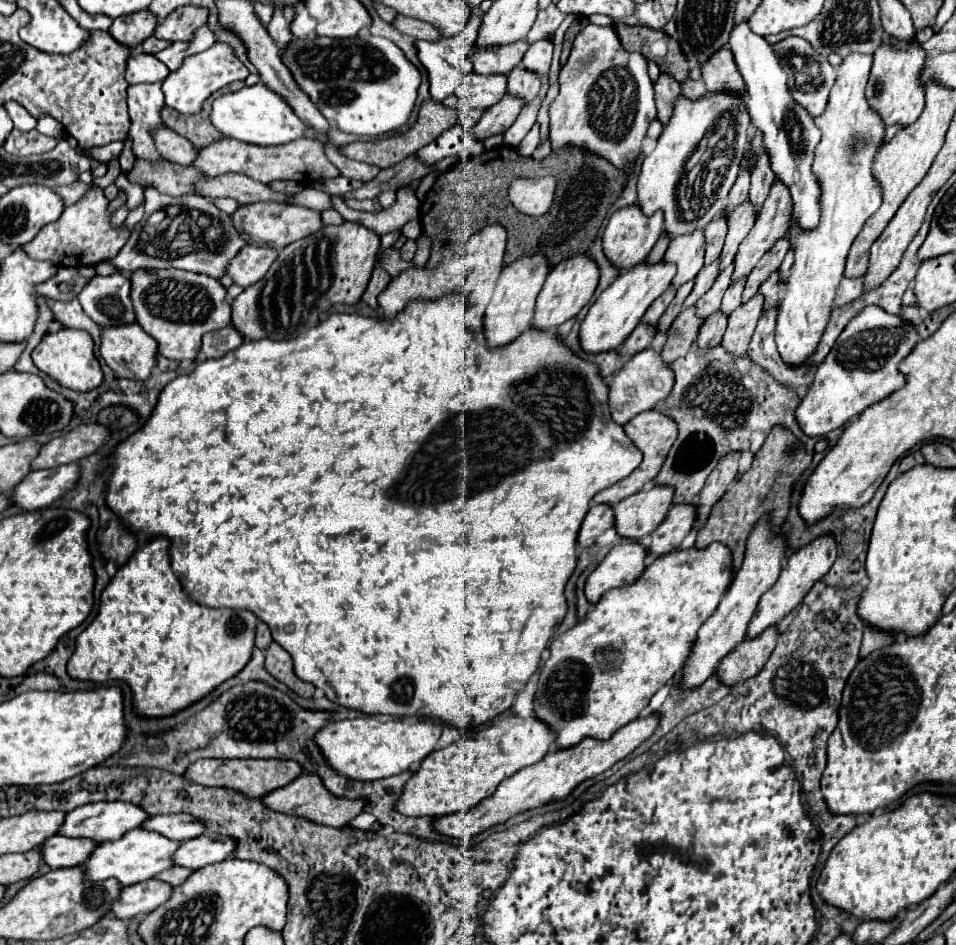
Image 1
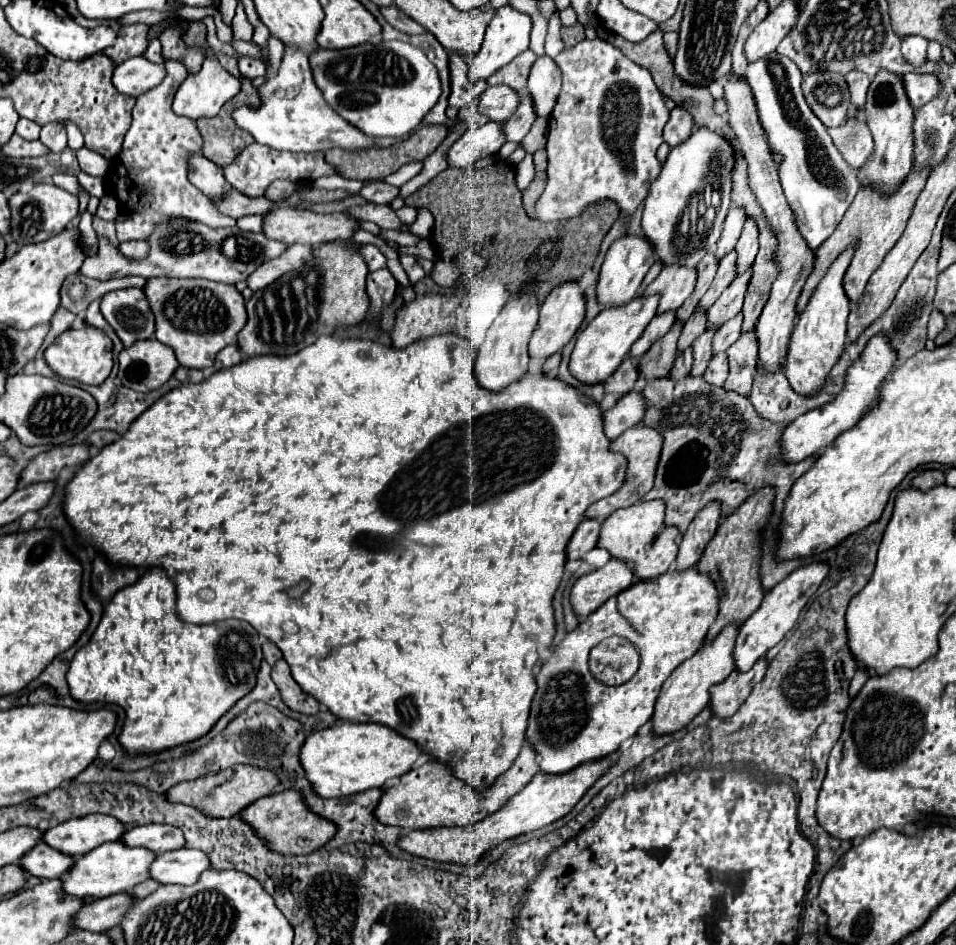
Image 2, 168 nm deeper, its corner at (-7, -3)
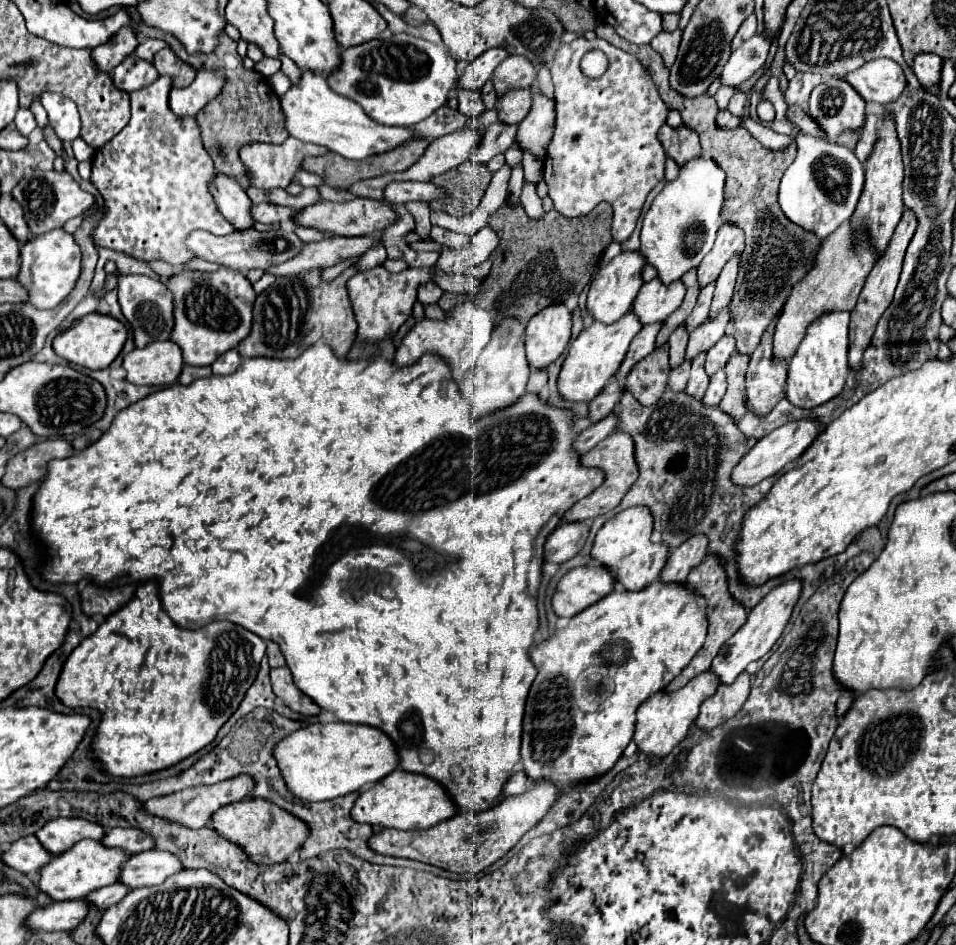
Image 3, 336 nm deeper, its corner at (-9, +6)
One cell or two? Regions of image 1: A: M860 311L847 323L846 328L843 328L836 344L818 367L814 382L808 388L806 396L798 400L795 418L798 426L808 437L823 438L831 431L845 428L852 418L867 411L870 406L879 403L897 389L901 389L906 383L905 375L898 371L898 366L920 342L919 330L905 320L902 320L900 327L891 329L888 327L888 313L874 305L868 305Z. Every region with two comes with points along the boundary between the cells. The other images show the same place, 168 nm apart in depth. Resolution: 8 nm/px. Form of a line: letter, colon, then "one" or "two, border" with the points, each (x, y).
A: one

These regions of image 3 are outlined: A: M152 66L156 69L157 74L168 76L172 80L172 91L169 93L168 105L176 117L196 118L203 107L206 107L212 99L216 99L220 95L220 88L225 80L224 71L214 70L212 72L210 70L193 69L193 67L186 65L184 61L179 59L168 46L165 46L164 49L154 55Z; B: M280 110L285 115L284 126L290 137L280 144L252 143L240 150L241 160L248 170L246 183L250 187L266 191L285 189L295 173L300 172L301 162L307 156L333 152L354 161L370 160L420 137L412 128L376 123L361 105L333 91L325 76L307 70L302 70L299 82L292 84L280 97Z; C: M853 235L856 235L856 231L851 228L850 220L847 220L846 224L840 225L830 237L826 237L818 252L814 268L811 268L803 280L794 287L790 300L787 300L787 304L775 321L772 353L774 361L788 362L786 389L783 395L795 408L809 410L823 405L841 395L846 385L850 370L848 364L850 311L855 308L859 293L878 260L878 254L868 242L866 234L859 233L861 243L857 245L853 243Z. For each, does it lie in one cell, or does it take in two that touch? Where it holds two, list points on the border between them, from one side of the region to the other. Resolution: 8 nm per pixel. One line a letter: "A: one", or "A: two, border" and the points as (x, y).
A: two, border (198, 70), (194, 78), (186, 86), (172, 88)
B: two, border (290, 136), (306, 142), (321, 144), (328, 151)
C: two, border (849, 312), (840, 310), (822, 314), (806, 329), (798, 347), (788, 361)

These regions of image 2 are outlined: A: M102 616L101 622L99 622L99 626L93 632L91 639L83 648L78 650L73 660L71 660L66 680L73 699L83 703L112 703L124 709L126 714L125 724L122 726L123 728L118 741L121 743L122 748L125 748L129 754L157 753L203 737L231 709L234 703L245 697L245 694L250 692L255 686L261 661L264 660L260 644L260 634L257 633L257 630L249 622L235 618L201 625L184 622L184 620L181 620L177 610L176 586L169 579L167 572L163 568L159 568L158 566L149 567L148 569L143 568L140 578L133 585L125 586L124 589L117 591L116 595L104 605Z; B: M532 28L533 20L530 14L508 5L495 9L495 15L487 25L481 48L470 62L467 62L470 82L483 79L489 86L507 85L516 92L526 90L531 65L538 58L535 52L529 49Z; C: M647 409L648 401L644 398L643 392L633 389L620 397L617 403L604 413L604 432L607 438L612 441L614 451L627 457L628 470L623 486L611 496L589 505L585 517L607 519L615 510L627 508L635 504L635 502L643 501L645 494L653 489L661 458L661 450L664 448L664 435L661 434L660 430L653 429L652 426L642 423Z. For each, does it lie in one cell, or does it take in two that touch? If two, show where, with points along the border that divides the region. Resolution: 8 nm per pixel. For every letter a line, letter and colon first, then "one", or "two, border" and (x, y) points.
A: one
B: two, border (528, 48), (521, 51), (485, 79)
C: two, border (641, 423), (636, 423), (629, 427), (612, 441)

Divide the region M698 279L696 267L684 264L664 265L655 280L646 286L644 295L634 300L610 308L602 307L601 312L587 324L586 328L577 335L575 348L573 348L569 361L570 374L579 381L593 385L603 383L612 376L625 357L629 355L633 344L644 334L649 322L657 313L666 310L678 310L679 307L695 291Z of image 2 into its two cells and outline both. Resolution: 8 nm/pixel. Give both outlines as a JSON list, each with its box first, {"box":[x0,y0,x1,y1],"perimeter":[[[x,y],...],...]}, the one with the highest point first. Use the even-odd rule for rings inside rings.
[{"box":[644,264,698,313],"perimeter":[[[684,264],[664,265],[655,280],[646,286],[644,296],[660,295],[658,313],[678,310],[695,291],[698,279],[696,267]]]},{"box":[569,294,659,385],"perimeter":[[[659,294],[641,295],[628,304],[610,308],[602,307],[601,312],[577,335],[575,348],[569,361],[570,374],[589,385],[606,381],[606,378],[612,376],[613,371],[617,370],[621,362],[629,355],[633,344],[644,334],[652,318],[656,317],[659,302]]]}]

